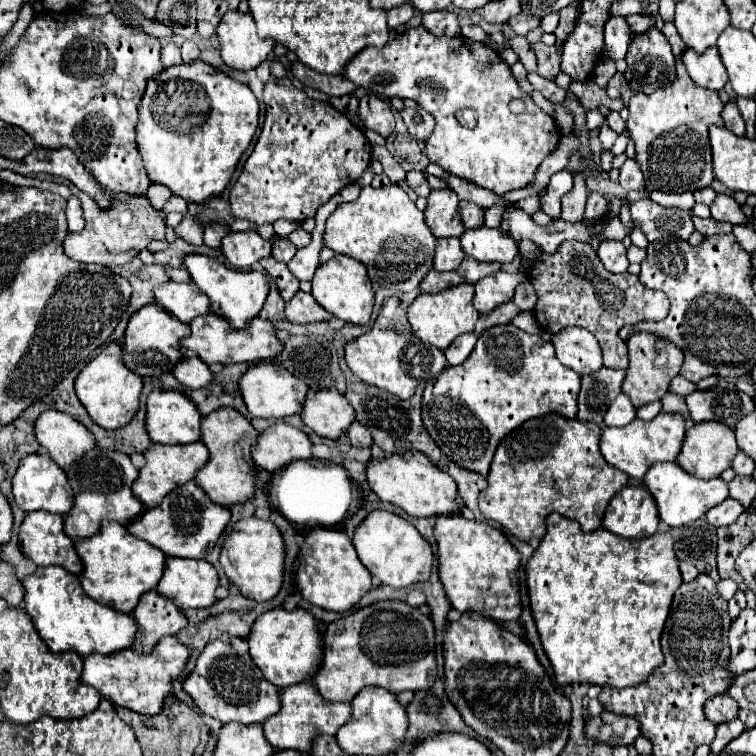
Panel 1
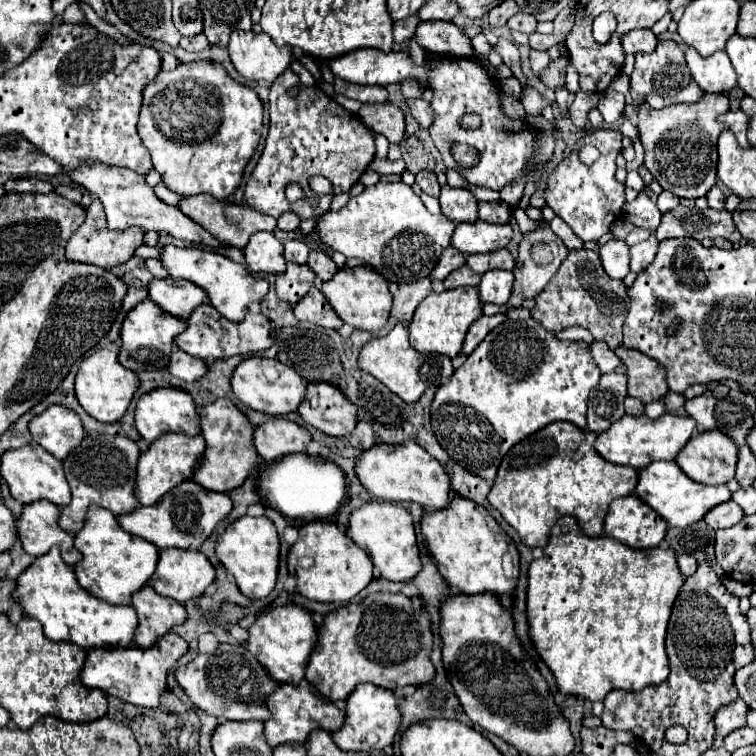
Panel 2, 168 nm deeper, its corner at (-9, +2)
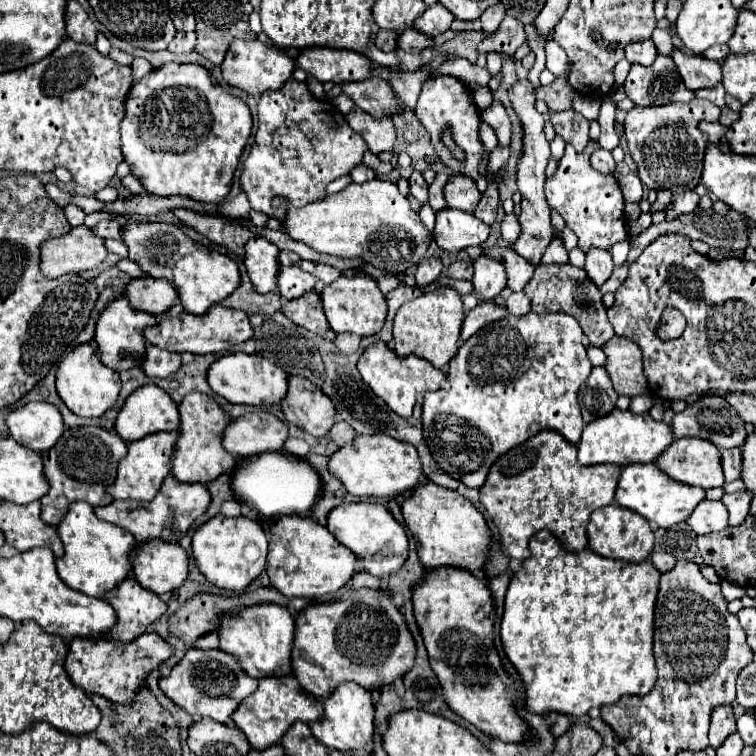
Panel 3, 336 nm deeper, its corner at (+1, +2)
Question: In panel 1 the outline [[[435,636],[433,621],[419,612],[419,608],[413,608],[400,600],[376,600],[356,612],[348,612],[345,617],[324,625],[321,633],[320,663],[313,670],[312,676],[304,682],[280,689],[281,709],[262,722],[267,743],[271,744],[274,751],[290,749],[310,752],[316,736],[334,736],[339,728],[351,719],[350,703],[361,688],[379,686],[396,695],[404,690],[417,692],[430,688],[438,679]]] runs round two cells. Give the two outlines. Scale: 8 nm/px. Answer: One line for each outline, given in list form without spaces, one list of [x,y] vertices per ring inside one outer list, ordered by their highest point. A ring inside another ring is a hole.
[[[376,600],[375,602],[368,604],[368,606],[364,606],[364,608],[359,608],[356,612],[348,612],[345,617],[338,618],[335,621],[331,621],[330,624],[324,625],[321,633],[320,663],[318,663],[317,668],[313,670],[312,676],[309,678],[310,682],[312,682],[316,691],[319,692],[319,695],[331,703],[351,703],[351,700],[353,700],[354,696],[357,695],[357,692],[359,692],[361,688],[367,686],[386,688],[388,692],[393,692],[393,694],[396,695],[404,690],[417,692],[420,691],[420,689],[428,689],[435,683],[436,679],[438,679],[435,663],[435,654],[437,651],[435,636],[433,621],[425,616],[425,614],[419,612],[419,608],[413,608],[413,606],[410,606],[407,602],[400,602],[400,600]]]
[[[310,679],[279,690],[281,709],[262,722],[263,735],[268,744],[278,750],[299,750],[310,752],[316,736],[334,736],[343,724],[351,719],[350,703],[331,703],[325,700],[313,687]]]

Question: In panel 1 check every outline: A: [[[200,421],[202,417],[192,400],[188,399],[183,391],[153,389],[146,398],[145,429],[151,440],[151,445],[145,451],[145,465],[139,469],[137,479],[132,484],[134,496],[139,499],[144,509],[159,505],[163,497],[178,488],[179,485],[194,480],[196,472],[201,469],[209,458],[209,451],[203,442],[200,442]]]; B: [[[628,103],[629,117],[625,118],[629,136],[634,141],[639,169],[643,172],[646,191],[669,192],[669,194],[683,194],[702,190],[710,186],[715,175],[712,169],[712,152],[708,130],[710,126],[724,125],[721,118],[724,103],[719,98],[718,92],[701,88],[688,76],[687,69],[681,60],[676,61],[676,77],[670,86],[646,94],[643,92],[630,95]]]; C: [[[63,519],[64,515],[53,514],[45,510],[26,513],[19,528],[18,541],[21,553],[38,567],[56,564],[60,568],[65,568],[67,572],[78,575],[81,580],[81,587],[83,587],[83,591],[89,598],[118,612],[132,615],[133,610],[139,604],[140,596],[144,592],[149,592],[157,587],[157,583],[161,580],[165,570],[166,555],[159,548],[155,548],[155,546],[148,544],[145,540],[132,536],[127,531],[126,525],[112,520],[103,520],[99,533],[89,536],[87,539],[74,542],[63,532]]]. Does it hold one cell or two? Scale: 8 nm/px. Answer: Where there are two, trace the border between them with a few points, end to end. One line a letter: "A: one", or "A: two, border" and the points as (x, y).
A: two, border (199, 441), (172, 444), (152, 443)
B: one
C: two, border (75, 542), (74, 549), (82, 566), (78, 575)

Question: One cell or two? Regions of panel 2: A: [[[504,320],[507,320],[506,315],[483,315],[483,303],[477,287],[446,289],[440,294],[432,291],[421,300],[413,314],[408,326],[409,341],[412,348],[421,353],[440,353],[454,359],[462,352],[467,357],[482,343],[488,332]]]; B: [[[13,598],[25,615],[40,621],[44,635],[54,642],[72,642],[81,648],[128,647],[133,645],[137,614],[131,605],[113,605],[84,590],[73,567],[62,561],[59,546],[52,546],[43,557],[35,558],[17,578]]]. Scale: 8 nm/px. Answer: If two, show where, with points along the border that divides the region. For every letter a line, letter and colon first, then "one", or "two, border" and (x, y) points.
A: two, border (483, 315), (480, 315), (467, 328), (461, 345), (461, 351)
B: one

